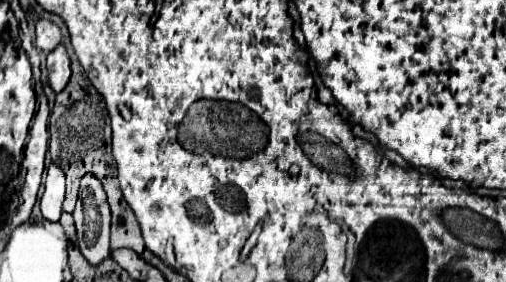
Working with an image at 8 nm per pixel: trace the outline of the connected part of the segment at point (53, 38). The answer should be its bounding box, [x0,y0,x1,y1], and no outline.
[35,19,61,53]

